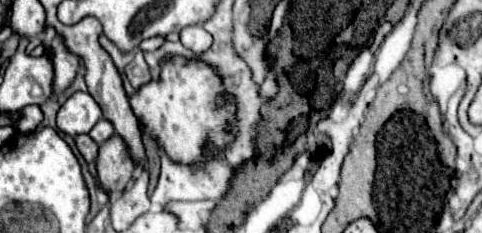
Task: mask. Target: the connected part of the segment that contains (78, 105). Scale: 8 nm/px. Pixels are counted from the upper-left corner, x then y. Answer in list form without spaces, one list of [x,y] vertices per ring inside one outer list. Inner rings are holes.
[[[74,92],[58,112],[58,130],[68,136],[88,134],[98,120],[102,120],[102,108],[88,92]]]

